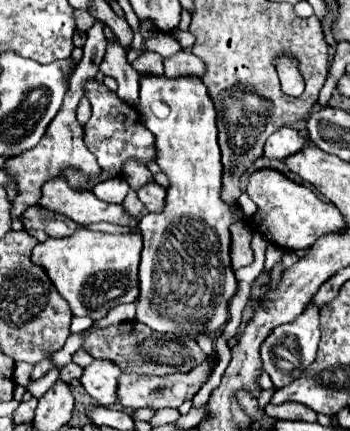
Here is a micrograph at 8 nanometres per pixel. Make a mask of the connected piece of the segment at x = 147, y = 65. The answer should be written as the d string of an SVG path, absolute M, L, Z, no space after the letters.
M141 53L131 65L135 65L139 75L163 75L163 57L157 53Z

